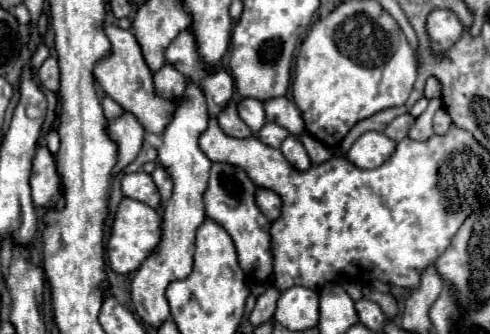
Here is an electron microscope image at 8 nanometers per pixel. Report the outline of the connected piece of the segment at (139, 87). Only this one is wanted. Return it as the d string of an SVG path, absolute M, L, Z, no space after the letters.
M106 26L104 30L112 42L112 54L108 58L100 60L94 68L94 76L96 76L98 84L104 88L104 92L114 102L118 102L126 112L134 114L146 132L162 134L166 130L168 122L172 120L172 114L174 114L176 106L180 104L180 100L168 100L168 98L160 98L160 94L156 94L154 82L152 82L152 70L146 66L144 56L140 52L140 44L136 42L136 36L130 30L122 30L118 26Z

